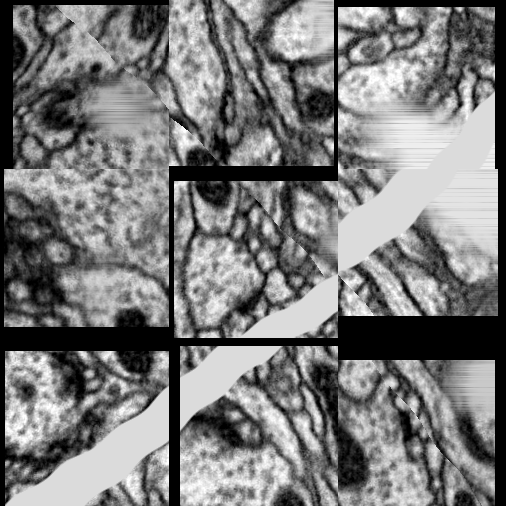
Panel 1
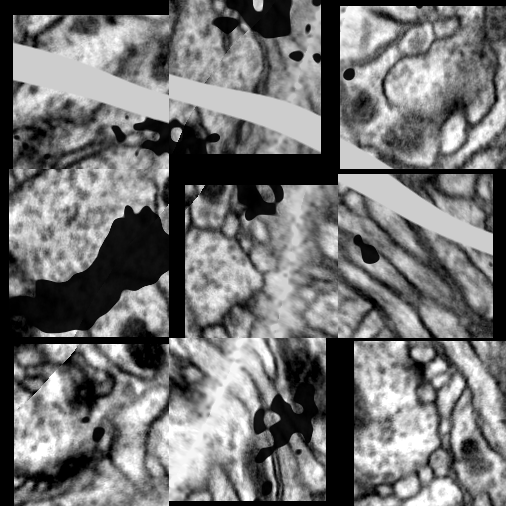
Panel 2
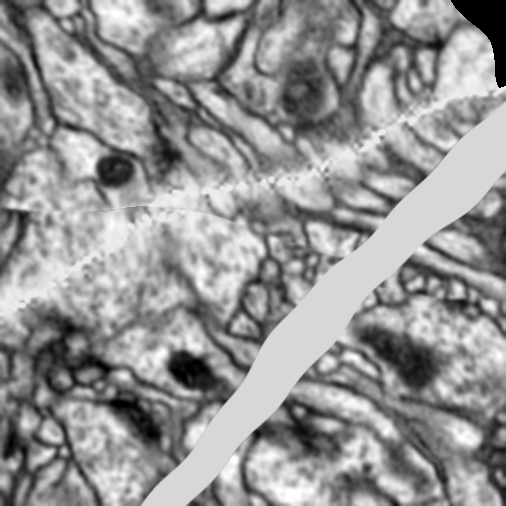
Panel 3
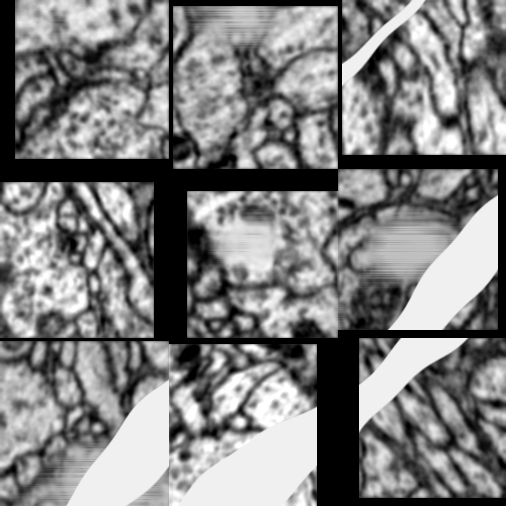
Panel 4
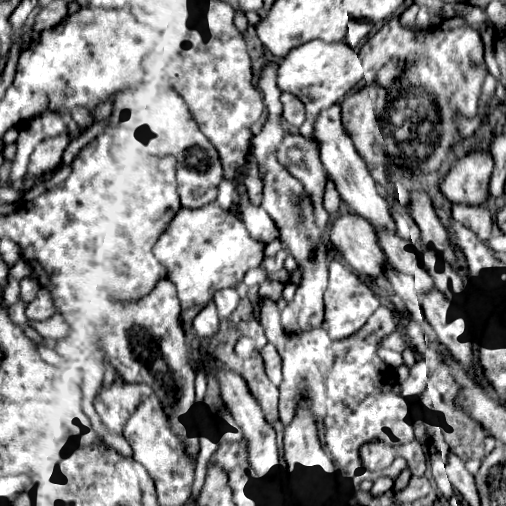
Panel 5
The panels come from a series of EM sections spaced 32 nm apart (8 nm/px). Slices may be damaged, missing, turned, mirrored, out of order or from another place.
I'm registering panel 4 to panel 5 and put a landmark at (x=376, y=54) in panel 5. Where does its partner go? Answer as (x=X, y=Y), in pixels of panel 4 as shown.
(x=352, y=238)

